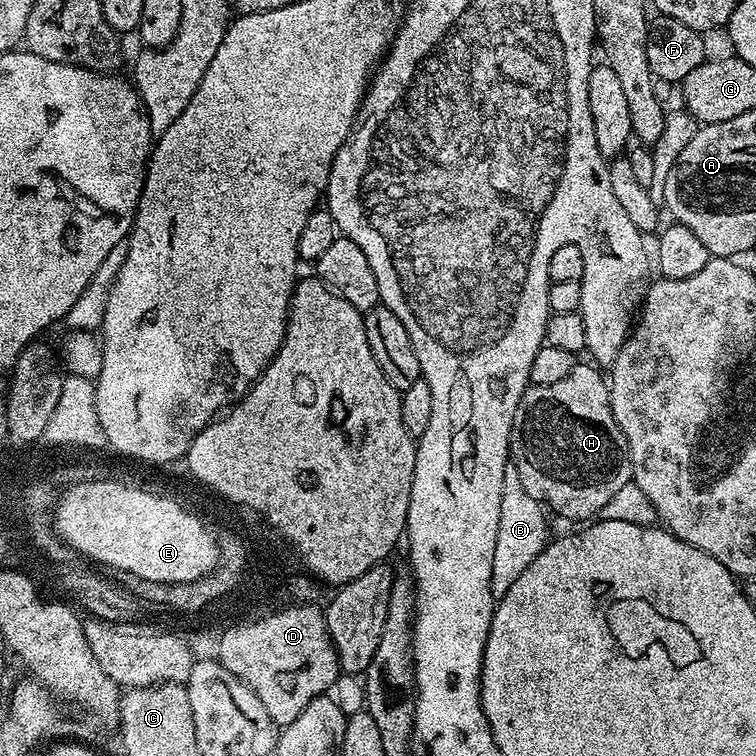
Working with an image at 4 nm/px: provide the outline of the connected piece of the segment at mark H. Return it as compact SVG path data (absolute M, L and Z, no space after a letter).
M578 362L566 378L550 382L550 386L529 386L518 402L508 439L510 464L526 494L544 505L545 509L552 511L553 508L562 519L584 520L580 522L599 517L602 506L610 502L610 497L622 490L622 486L633 483L628 440L622 434L610 406L609 381L595 363L587 363Z

